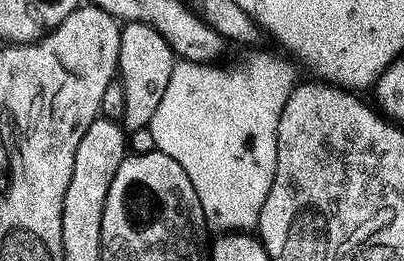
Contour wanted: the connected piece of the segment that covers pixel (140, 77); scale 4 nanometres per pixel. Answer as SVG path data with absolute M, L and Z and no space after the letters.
M125 22L122 25L117 76L124 87L121 124L127 130L145 130L152 123L152 115L156 115L156 107L160 107L160 99L164 99L164 90L168 87L168 79L172 79L175 64L175 53L159 31L144 22Z

